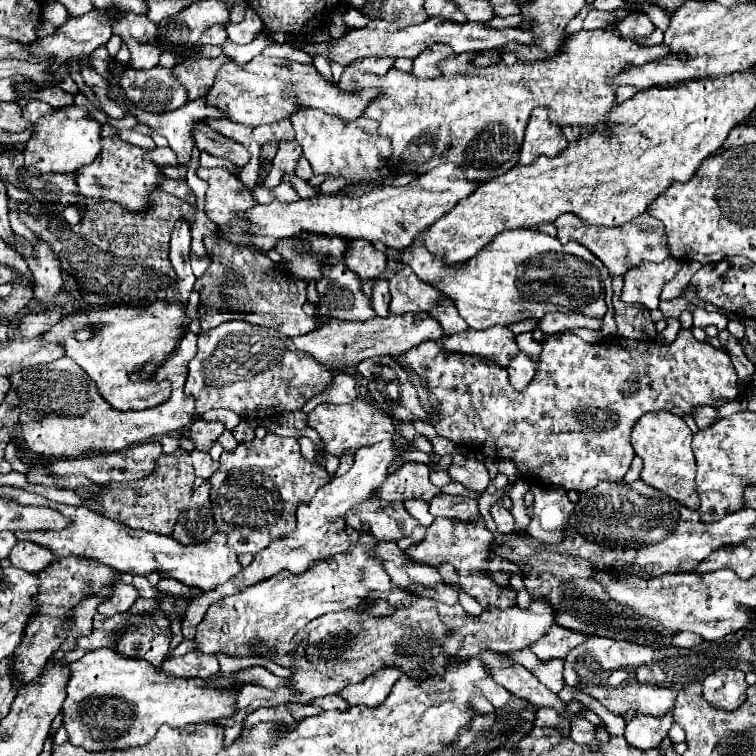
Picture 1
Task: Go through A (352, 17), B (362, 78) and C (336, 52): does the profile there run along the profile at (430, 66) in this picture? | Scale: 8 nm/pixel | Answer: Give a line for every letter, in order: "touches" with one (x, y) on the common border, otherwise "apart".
A: apart
B: touches (438, 66)
C: touches (434, 45)

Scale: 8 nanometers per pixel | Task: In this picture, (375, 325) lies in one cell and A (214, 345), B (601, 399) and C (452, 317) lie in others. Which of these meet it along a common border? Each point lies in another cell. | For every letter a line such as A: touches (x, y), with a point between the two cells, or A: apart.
A: touches (310, 355)
B: touches (417, 346)
C: touches (439, 321)

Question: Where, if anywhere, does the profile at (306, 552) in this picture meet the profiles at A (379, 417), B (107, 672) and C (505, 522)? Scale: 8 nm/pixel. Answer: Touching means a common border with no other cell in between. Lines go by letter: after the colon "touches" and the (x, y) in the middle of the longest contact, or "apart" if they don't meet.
A: touches (371, 445)
B: apart
C: apart

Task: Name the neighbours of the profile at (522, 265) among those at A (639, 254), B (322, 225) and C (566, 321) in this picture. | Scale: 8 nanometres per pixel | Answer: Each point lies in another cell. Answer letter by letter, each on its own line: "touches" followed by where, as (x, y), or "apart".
A: touches (589, 251)
B: touches (407, 246)
C: touches (572, 312)

